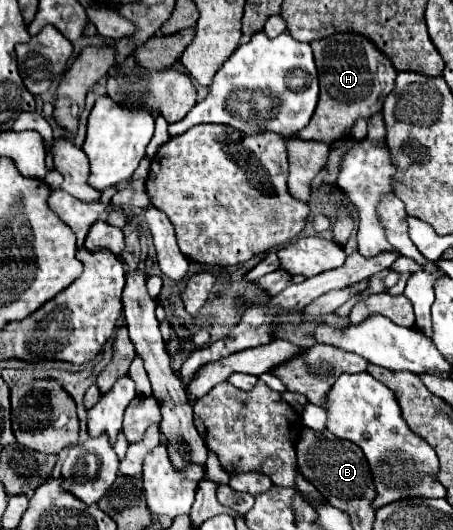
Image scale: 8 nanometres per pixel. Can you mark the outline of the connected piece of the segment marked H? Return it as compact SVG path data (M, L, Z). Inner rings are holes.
M338 33L330 39L320 39L312 43L318 79L320 79L320 99L310 123L296 135L304 141L322 141L326 145L350 133L356 119L368 119L370 115L382 111L386 95L394 89L396 71L390 61L362 35Z

